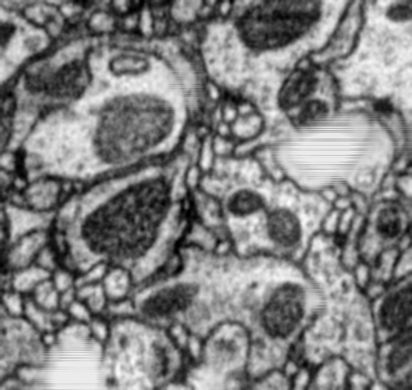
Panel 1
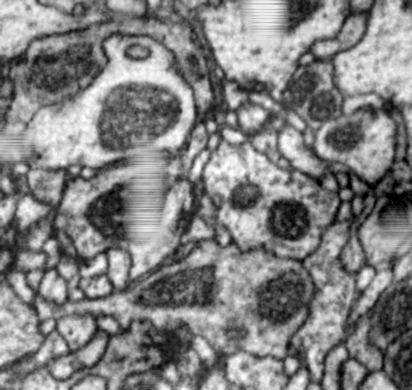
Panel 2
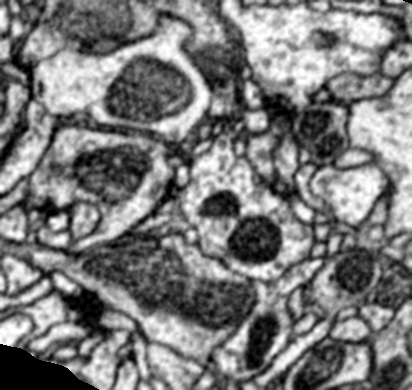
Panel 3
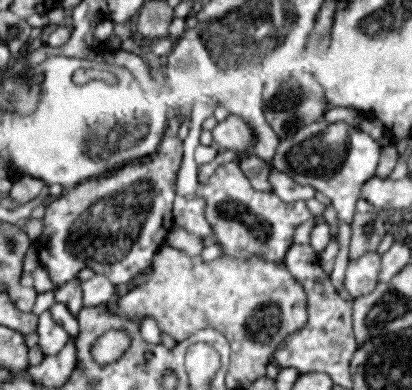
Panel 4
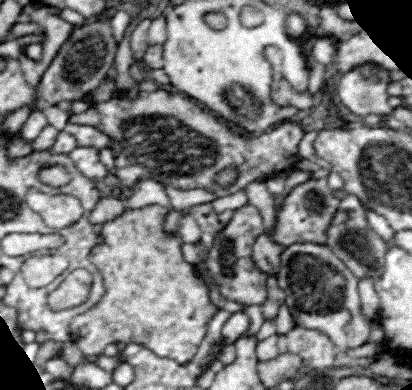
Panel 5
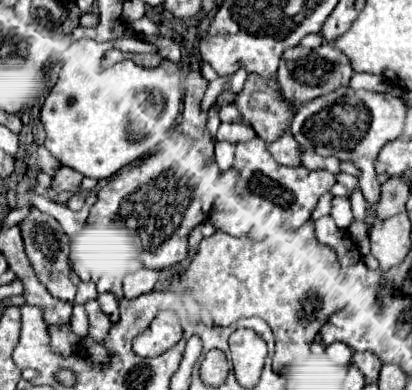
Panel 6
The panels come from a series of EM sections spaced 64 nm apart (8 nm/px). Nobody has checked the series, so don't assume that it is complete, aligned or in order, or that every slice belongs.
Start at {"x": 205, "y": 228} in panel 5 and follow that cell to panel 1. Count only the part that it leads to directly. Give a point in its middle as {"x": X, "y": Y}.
{"x": 204, "y": 207}

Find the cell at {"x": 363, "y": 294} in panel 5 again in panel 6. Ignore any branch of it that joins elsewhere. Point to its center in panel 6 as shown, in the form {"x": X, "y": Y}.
{"x": 370, "y": 82}

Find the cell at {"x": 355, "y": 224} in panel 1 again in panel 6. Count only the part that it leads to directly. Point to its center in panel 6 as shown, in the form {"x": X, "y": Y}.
{"x": 358, "y": 230}

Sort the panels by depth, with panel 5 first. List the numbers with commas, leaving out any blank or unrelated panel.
5, 6, 4, 1, 2, 3

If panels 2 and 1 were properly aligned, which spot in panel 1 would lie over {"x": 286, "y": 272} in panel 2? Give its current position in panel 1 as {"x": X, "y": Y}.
{"x": 282, "y": 282}

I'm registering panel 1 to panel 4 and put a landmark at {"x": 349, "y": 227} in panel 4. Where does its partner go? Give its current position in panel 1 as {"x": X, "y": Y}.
{"x": 370, "y": 217}

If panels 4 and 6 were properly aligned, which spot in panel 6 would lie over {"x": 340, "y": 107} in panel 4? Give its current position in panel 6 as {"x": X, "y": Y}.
{"x": 358, "y": 75}

